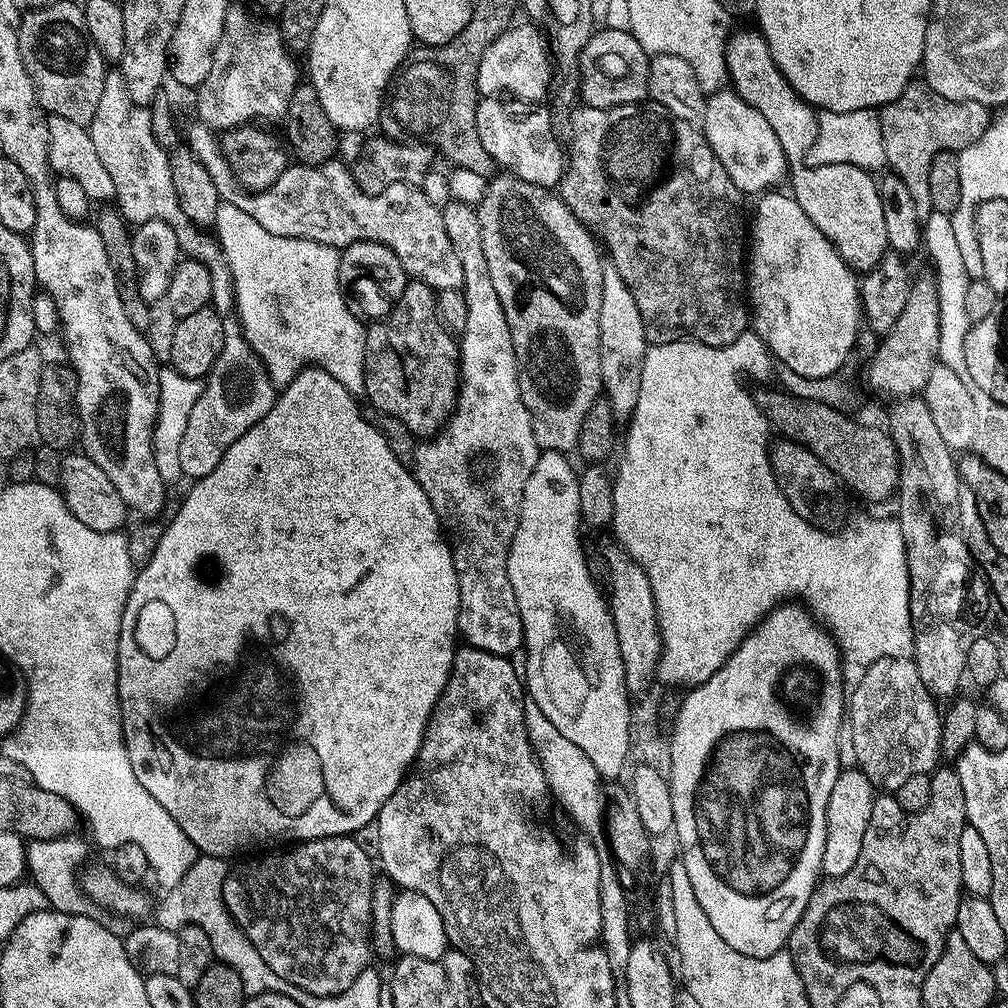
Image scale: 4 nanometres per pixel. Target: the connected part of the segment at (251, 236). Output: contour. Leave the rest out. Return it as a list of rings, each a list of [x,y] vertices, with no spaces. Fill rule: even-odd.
[[[230,202],[221,203],[219,210],[216,212],[214,227],[216,227],[216,236],[220,239],[220,248],[224,251],[225,258],[228,259],[229,264],[232,266],[232,280],[236,286],[236,300],[240,303],[240,316],[248,323],[248,332],[252,335],[253,342],[260,347],[258,349],[259,355],[262,357],[273,382],[278,386],[289,384],[299,372],[303,372],[305,368],[311,366],[326,370],[326,374],[338,378],[338,382],[342,382],[342,386],[346,386],[346,390],[350,390],[353,396],[357,398],[363,397],[365,395],[364,359],[366,358],[366,324],[359,315],[356,317],[352,313],[352,308],[348,305],[348,300],[344,297],[343,290],[340,289],[342,287],[340,279],[340,252],[337,249],[326,246],[322,242],[299,240],[298,238],[286,238],[278,234],[270,234],[270,230],[266,230],[266,226],[260,226],[250,214],[246,214],[246,210],[234,206]]]

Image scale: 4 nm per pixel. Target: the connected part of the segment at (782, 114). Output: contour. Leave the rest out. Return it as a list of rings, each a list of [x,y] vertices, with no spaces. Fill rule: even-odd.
[[[756,30],[738,32],[729,39],[725,49],[731,85],[748,105],[754,106],[766,122],[770,123],[790,172],[803,172],[806,169],[803,161],[806,148],[815,140],[817,113],[786,82],[766,46],[764,36]]]

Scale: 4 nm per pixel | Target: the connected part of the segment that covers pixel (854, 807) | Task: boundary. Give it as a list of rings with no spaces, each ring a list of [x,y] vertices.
[[[855,766],[845,767],[834,782],[834,790],[830,790],[830,802],[826,810],[826,846],[822,854],[824,863],[822,872],[831,878],[846,874],[854,862],[858,862],[858,854],[862,854],[862,838],[866,835],[866,826],[870,826],[870,810],[874,810],[878,792],[866,778],[866,774]]]

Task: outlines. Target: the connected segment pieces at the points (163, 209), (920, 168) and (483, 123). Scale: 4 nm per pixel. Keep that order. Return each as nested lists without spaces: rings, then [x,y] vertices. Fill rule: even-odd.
[[[112,70],[105,75],[102,102],[90,125],[94,150],[102,158],[102,166],[114,182],[115,207],[129,225],[139,226],[151,220],[166,222],[176,231],[176,238],[181,249],[189,257],[207,261],[212,248],[197,227],[180,209],[180,199],[174,190],[174,178],[170,178],[169,149],[158,144],[151,128],[149,109],[130,102],[124,90],[124,79],[119,71]]]
[[[913,82],[902,90],[902,94],[893,102],[886,104],[879,113],[881,120],[881,137],[885,144],[885,154],[888,159],[887,165],[891,171],[906,182],[906,188],[910,190],[910,198],[914,198],[914,206],[922,218],[932,215],[932,199],[930,198],[930,186],[928,185],[928,175],[930,174],[932,163],[939,152],[955,152],[957,154],[963,148],[971,148],[980,138],[982,123],[975,107],[971,104],[960,104],[957,100],[944,98],[927,84],[927,82]]]
[[[486,96],[477,103],[476,125],[482,146],[505,173],[539,188],[555,189],[564,178],[566,152],[560,148],[552,116],[540,102]]]

